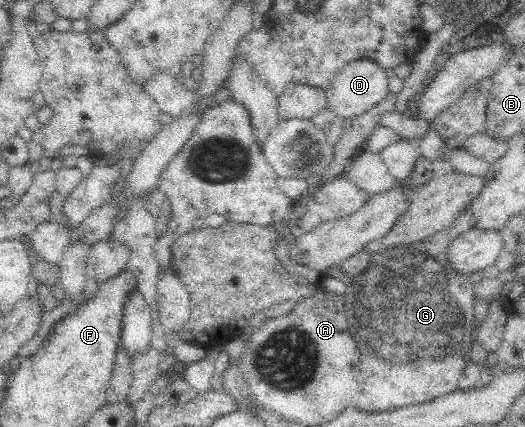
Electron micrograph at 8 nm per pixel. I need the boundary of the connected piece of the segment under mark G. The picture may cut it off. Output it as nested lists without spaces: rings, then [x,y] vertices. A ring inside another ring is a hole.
[[[468,203],[455,215],[451,226],[421,243],[374,252],[366,269],[347,280],[344,308],[350,336],[358,347],[358,361],[352,365],[358,391],[344,409],[394,411],[459,389],[460,377],[470,362],[468,351],[478,331],[474,323],[476,297],[469,277],[452,268],[448,249],[462,233],[476,228],[476,223]]]

